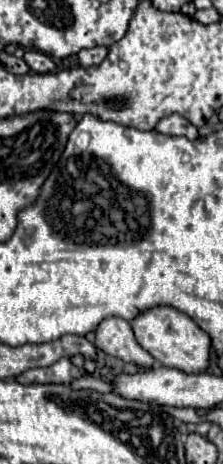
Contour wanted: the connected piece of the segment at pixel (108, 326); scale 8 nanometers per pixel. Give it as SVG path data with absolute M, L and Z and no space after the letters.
M107 317L97 325L95 347L121 361L137 363L141 367L153 365L153 357L135 341L129 321L121 317Z

